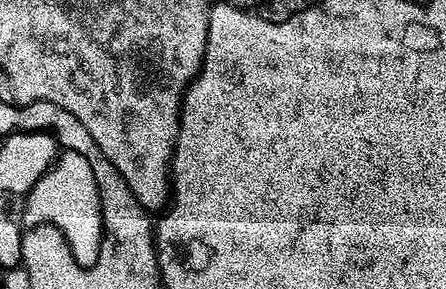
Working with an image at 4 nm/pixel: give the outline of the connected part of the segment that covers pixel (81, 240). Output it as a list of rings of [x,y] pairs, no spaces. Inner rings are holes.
[[[63,151],[26,193],[21,213],[22,224],[29,229],[53,226],[66,237],[70,251],[80,267],[92,267],[97,263],[103,244],[103,214],[100,190],[89,161],[76,151]]]

